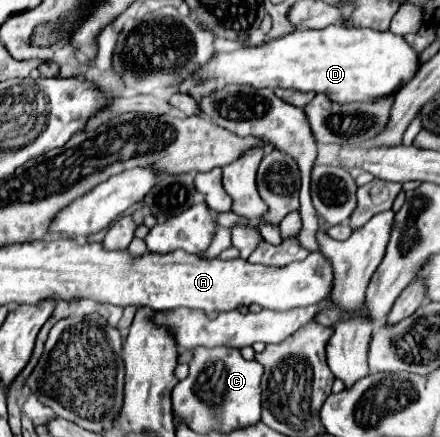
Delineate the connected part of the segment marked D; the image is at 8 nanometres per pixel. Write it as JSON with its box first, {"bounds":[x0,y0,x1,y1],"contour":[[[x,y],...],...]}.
{"bounds":[194,25,420,103],"contour":[[[330,25],[324,29],[296,29],[294,33],[274,39],[262,47],[252,49],[236,49],[230,53],[216,53],[208,65],[196,71],[194,81],[224,77],[226,83],[246,83],[252,87],[268,87],[268,89],[296,89],[296,91],[314,91],[324,93],[332,103],[372,103],[378,99],[392,97],[400,87],[410,83],[420,69],[420,55],[406,43],[402,35],[394,35],[392,31],[376,31],[362,27],[344,27]]]}

